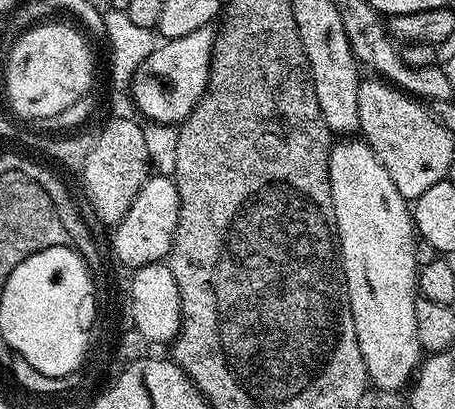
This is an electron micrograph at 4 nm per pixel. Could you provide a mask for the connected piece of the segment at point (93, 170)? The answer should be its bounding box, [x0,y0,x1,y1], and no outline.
[81,116,153,228]

